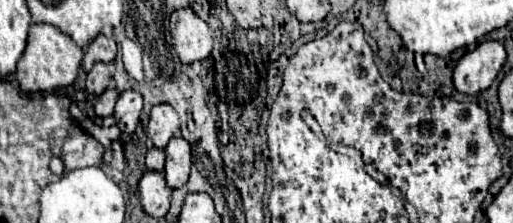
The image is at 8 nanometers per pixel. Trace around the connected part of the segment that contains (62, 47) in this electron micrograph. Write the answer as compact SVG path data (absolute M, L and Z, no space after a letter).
M31 25L27 49L17 63L17 81L23 91L55 91L59 87L67 87L77 79L77 71L81 67L83 49L55 25Z

